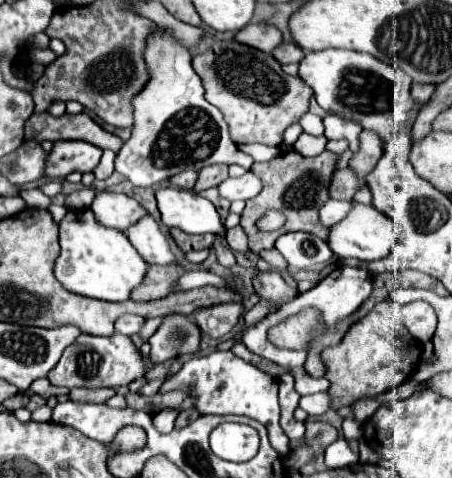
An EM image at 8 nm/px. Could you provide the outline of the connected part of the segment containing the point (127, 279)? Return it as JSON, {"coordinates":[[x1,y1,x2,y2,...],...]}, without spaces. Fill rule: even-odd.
{"coordinates":[[90,208,70,210,60,222,60,246,62,252,54,266,54,276,58,282,80,296,98,298,106,302,124,302,130,300,134,288,144,282,148,264,132,248,126,234,114,228,102,226]]}

